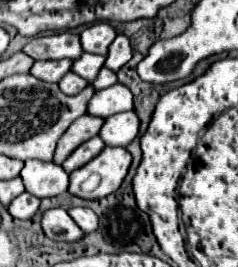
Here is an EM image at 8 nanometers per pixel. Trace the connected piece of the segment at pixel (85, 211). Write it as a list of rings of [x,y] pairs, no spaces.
[[[70,208],[68,214],[76,220],[76,224],[84,232],[94,232],[94,230],[100,228],[100,220],[98,220],[98,216],[90,208]]]

